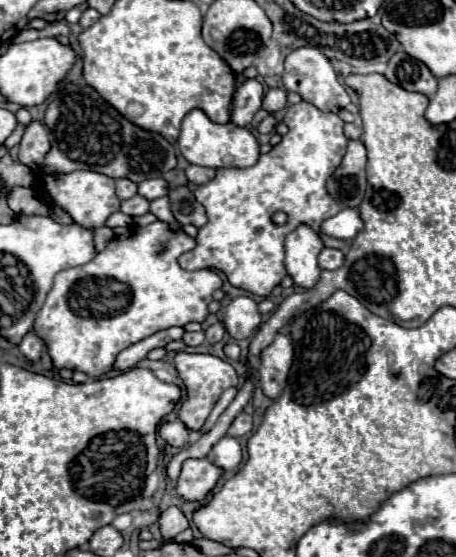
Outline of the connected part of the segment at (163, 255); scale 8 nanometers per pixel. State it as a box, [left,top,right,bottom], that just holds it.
[35,222,221,380]

